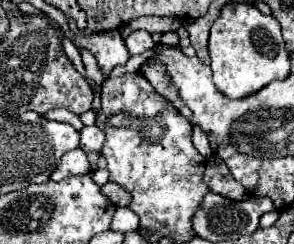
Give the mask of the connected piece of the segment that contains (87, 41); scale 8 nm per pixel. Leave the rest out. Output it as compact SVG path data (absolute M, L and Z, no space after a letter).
M108 30L108 32L100 32L100 34L88 34L88 36L78 34L78 32L74 32L74 34L70 32L66 38L76 48L84 48L90 54L94 54L104 78L110 76L114 66L126 64L130 58L130 52L128 52L118 30Z

